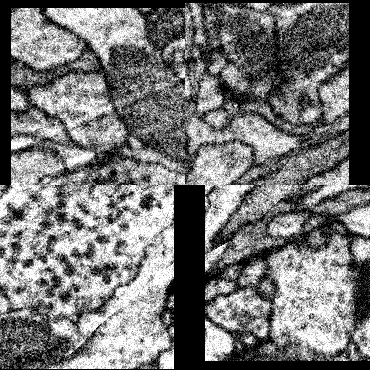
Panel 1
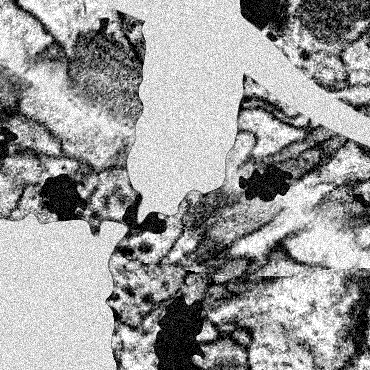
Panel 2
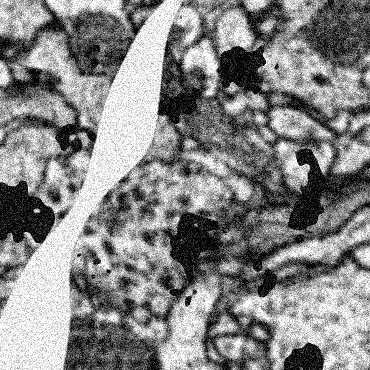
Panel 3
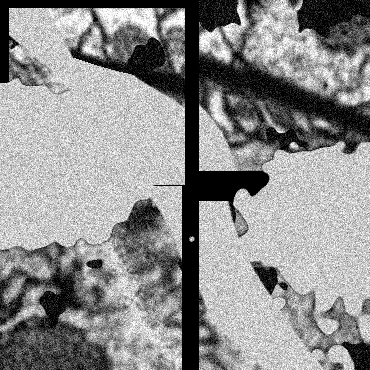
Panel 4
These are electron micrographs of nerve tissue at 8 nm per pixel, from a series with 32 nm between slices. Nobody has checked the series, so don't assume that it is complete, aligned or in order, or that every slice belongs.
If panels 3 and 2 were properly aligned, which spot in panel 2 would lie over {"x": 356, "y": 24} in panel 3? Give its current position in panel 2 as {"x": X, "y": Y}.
{"x": 344, "y": 2}

